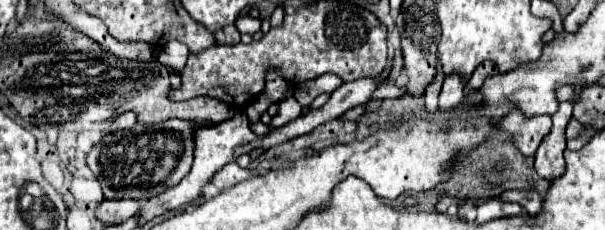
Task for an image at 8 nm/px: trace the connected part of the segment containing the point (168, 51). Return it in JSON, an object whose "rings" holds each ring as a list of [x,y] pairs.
{"rings":[[[170,41],[170,43],[160,51],[158,61],[162,61],[162,63],[168,65],[168,67],[184,67],[188,55],[190,55],[188,47],[184,47],[184,45],[178,43],[178,41]]]}

